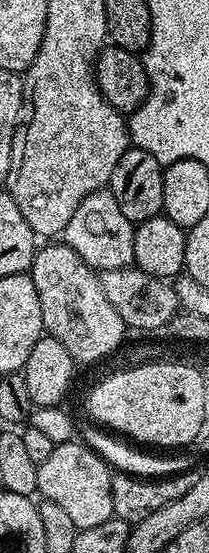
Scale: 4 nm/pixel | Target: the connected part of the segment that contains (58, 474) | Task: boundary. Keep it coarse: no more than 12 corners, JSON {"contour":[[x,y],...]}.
{"contour":[[79,440],[38,466],[36,494],[77,531],[114,517],[114,470]]}

